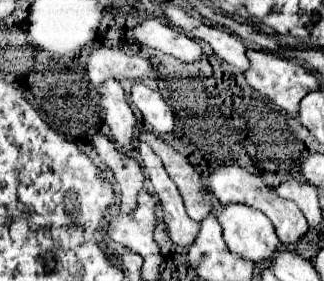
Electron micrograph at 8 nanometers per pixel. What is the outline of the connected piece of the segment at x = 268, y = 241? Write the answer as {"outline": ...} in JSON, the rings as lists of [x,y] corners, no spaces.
{"outline":[[[220,203],[216,209],[216,219],[224,229],[228,249],[242,259],[252,259],[258,263],[268,259],[280,247],[272,221],[244,203]]]}

